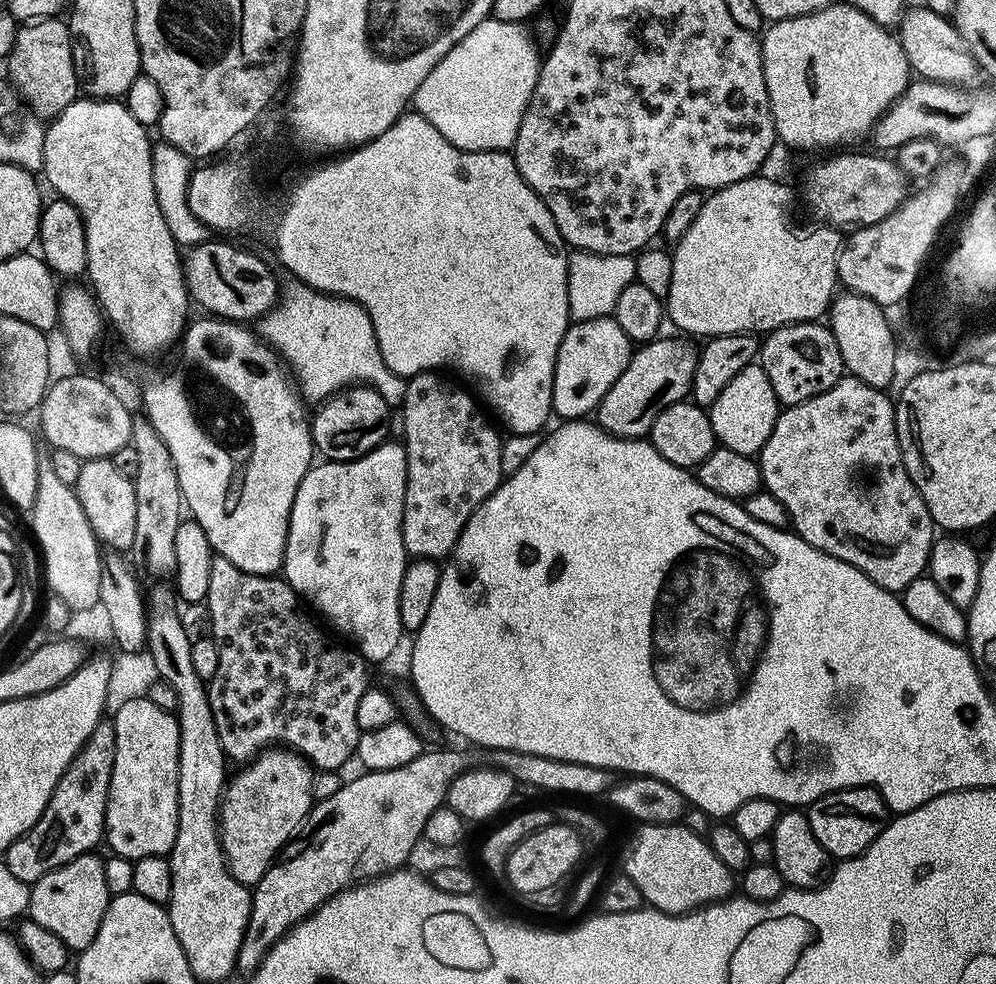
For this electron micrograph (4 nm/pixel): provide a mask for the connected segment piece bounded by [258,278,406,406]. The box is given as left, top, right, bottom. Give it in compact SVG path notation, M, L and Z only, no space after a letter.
M289 279L289 284L282 288L278 303L258 324L258 332L271 347L282 357L283 363L290 369L298 391L305 401L323 402L336 392L353 386L376 388L389 406L403 405L406 394L405 377L394 374L385 364L378 350L378 338L374 334L374 322L361 304L347 300L344 296L327 296L316 292L299 280Z

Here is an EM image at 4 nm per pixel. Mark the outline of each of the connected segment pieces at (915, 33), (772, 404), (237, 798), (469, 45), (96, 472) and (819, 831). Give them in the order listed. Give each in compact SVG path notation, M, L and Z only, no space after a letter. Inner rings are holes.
M928 6L909 7L904 12L898 25L898 39L908 59L909 69L921 80L968 86L978 76L976 60L970 54L962 34L958 34L955 23Z
M759 363L746 366L746 370L739 372L707 409L717 441L723 447L750 457L755 457L766 438L770 438L770 430L774 430L774 422L781 411L782 405L774 394L774 386L770 386L770 378L766 378L766 370L762 370Z
M273 746L261 752L255 760L243 765L237 772L240 773L237 776L235 773L227 781L224 799L220 801L220 841L232 877L245 886L255 886L281 855L279 852L283 850L284 843L295 832L297 835L304 821L308 819L308 814L314 807L311 796L314 769L300 753L283 746Z
M493 18L484 20L430 74L426 74L426 82L418 86L412 95L411 107L420 113L446 142L458 146L467 152L508 152L515 149L518 138L518 126L522 126L522 118L528 109L530 98L534 94L534 86L538 82L541 53L536 53L536 44L528 37L523 23L496 21Z
M101 458L81 463L78 482L74 486L78 502L82 502L82 510L86 510L86 518L94 530L96 539L101 545L108 547L109 544L112 547L109 549L120 554L127 553L134 542L136 499L132 481L114 467L111 458Z
M843 788L831 792L807 805L806 815L814 838L818 838L829 857L837 861L865 852L890 819L888 803L874 788Z

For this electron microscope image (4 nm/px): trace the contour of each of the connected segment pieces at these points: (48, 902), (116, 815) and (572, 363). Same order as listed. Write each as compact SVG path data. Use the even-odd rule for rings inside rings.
M95 851L83 852L78 858L66 862L66 866L58 866L58 870L50 870L38 882L31 885L30 906L27 915L42 930L50 930L50 934L58 934L62 942L76 954L84 952L90 942L98 934L98 926L102 926L102 918L108 909L110 893L106 886L105 861L96 857Z
M145 696L133 698L130 702L125 702L122 706L118 706L114 710L114 715L111 717L112 725L114 726L114 770L112 771L112 777L110 778L110 790L108 791L108 805L106 806L106 822L104 823L104 831L106 833L106 844L109 844L111 851L118 856L124 856L126 859L133 862L146 858L147 856L168 856L174 846L174 838L178 834L178 746L180 745L180 727L176 724L176 717L171 712L167 712L159 706L156 706L154 702L148 700Z
M611 316L593 320L577 320L566 330L562 346L558 346L552 387L552 411L561 421L579 420L595 413L606 390L618 382L618 374L626 370L634 351L622 326Z

